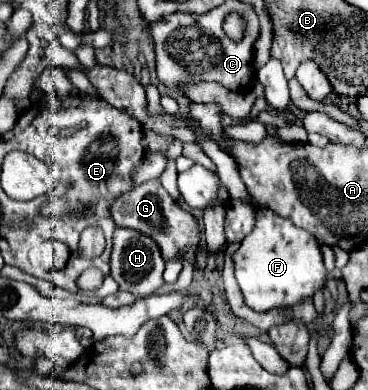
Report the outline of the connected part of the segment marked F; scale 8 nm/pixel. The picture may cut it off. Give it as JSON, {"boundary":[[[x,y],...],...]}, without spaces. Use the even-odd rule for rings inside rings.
{"boundary":[[[261,205],[257,209],[255,227],[241,241],[241,247],[235,251],[233,261],[235,277],[245,303],[255,311],[295,305],[303,297],[311,297],[315,289],[325,285],[327,279],[317,239],[307,231],[297,229],[289,219],[273,213],[267,205]]]}

